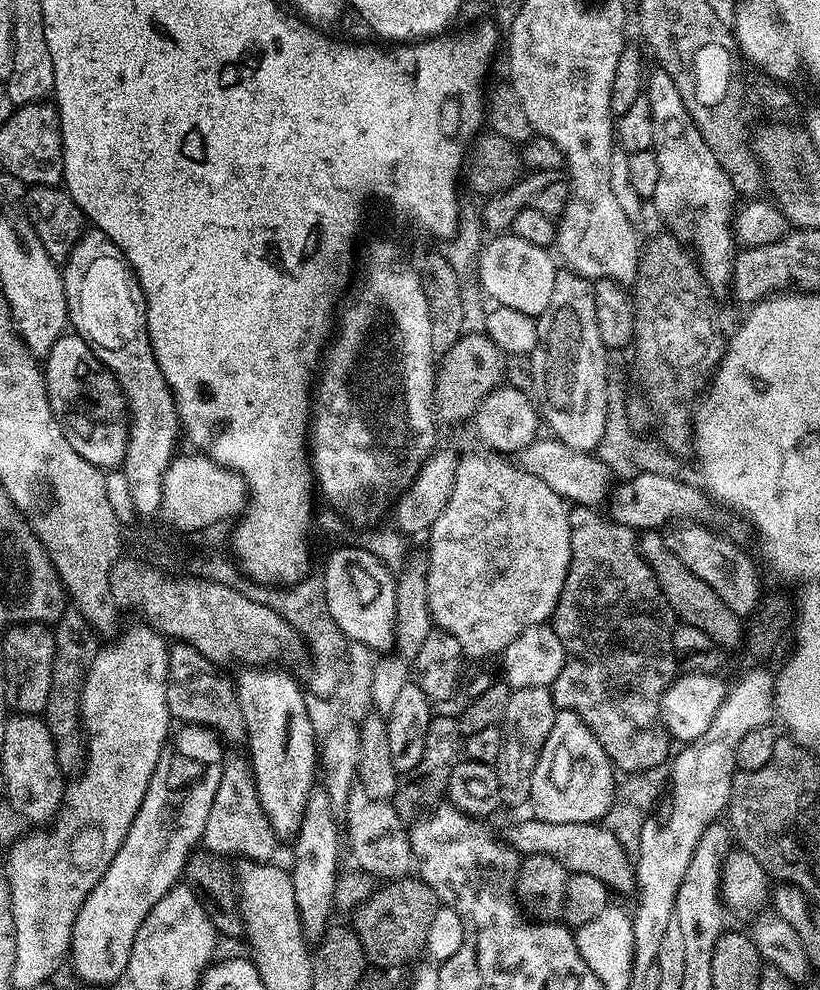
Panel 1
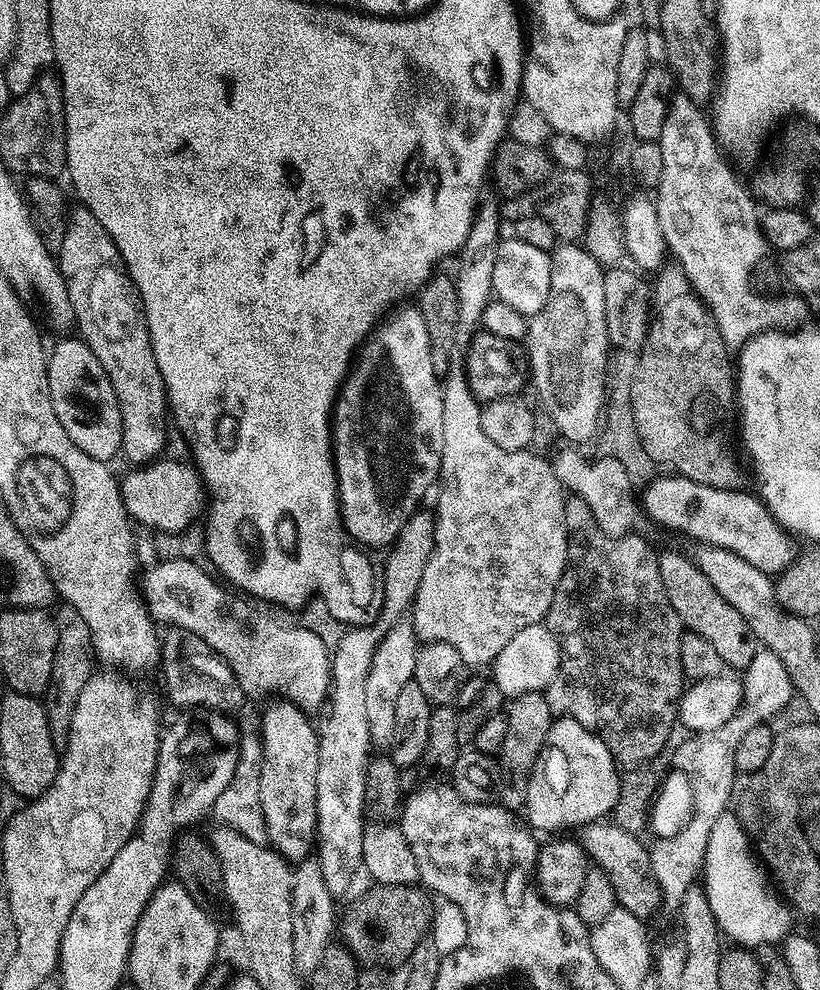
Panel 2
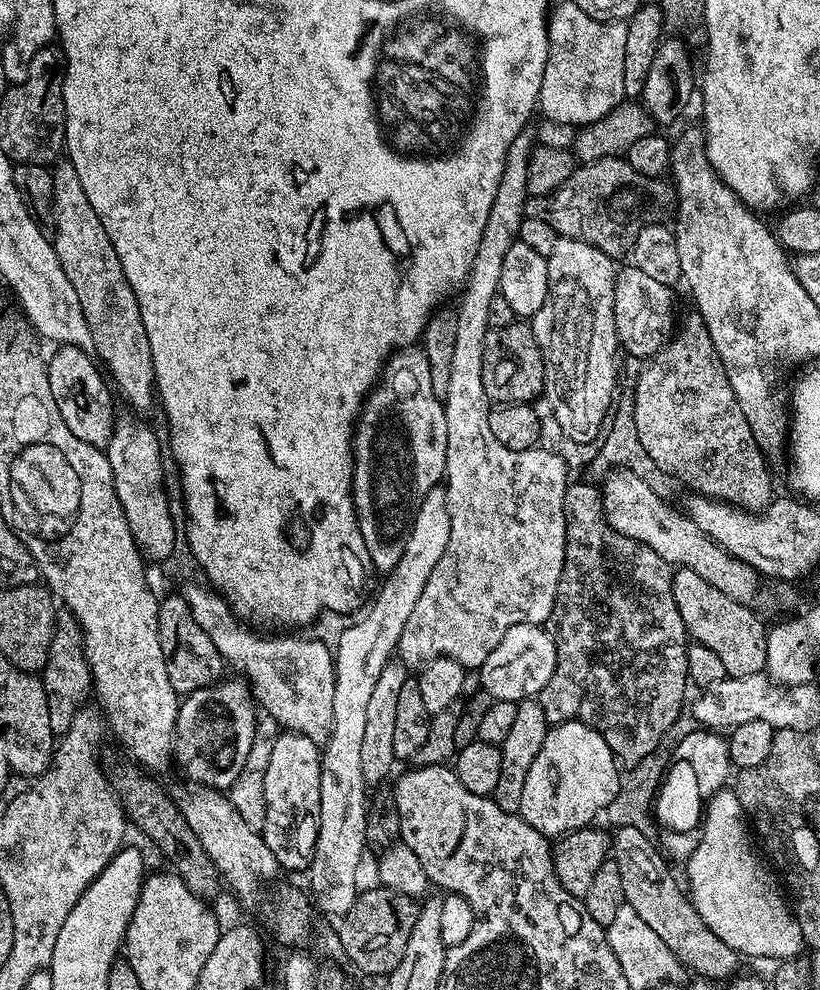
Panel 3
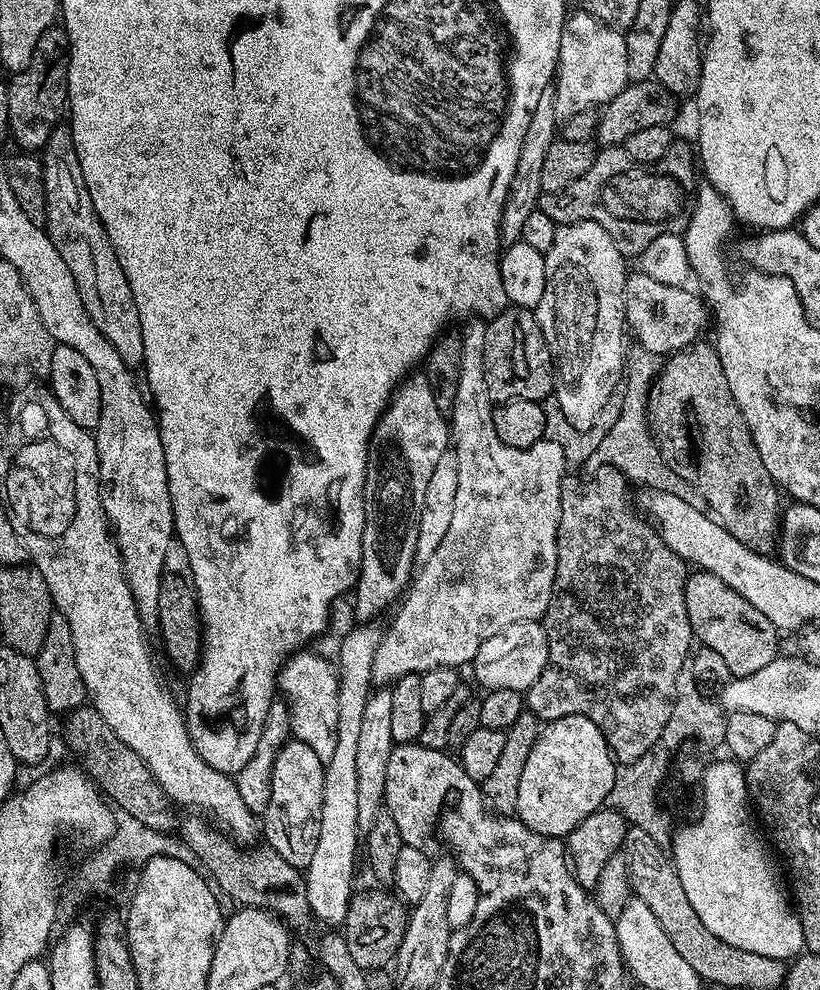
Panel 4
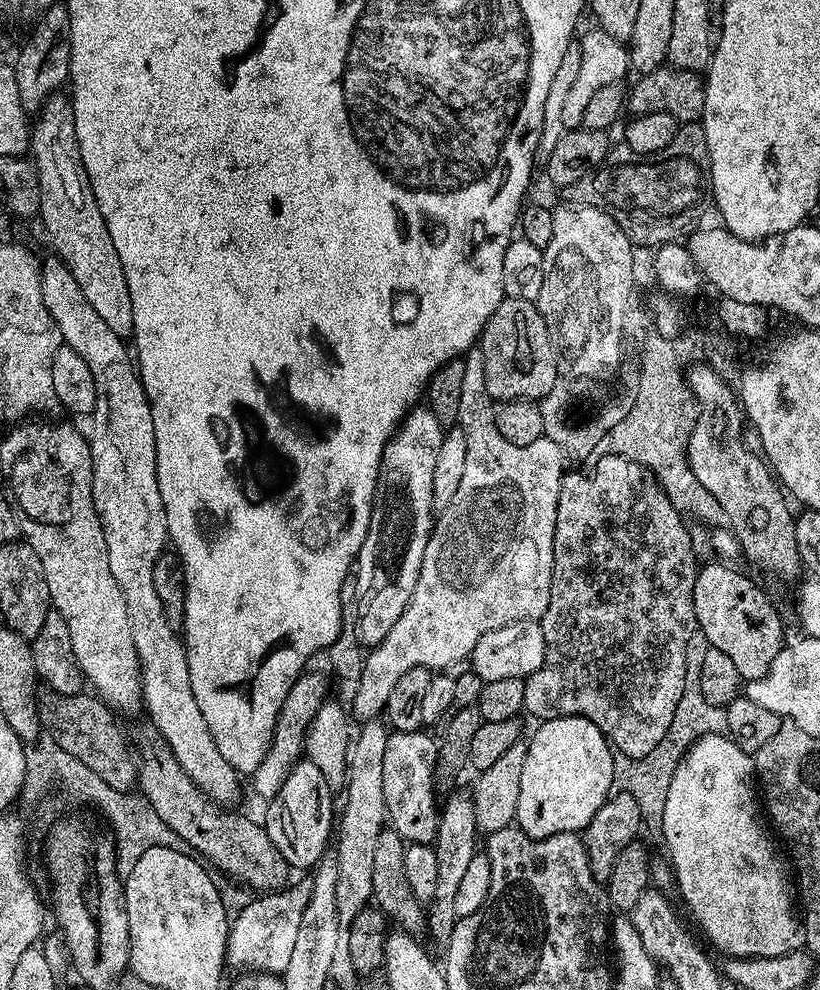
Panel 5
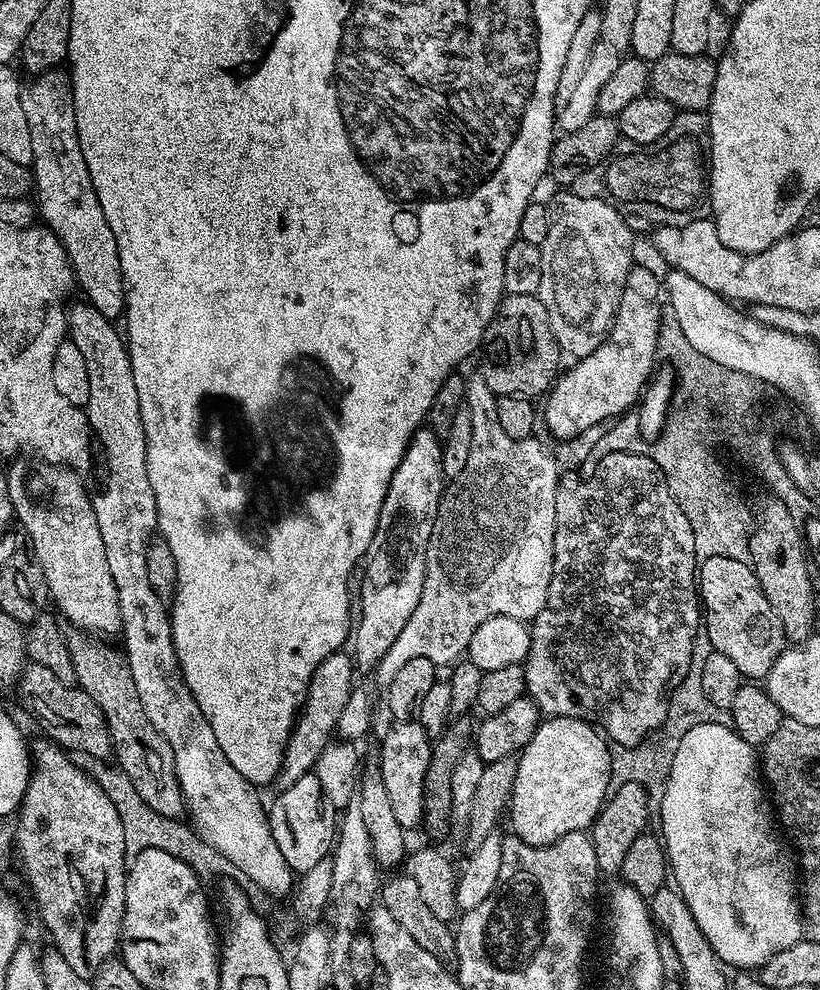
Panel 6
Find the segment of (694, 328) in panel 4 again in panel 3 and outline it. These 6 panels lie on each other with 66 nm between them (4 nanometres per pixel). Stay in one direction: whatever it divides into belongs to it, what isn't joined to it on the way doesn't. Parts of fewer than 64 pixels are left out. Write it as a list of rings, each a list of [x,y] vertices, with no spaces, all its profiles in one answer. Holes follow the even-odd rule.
[[[633,264],[617,269],[614,288],[614,314],[617,343],[629,357],[651,359],[671,337],[676,324],[674,318],[673,287],[648,277]]]

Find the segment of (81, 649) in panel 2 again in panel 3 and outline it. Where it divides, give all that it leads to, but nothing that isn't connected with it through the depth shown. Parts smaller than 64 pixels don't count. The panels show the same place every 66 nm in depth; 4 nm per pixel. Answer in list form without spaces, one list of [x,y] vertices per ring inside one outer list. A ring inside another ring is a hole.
[[[61,607],[56,613],[54,638],[50,638],[50,658],[46,658],[42,679],[46,690],[46,707],[50,713],[50,730],[53,737],[65,736],[70,730],[70,722],[74,722],[74,714],[78,714],[89,703],[94,692],[92,671],[84,649],[82,626],[66,607]]]

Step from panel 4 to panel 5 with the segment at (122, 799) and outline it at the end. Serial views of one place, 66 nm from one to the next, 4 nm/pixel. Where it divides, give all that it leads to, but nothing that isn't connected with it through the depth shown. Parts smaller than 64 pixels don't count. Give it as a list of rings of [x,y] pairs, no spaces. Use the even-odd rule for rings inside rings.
[[[45,691],[39,697],[38,703],[40,706],[40,723],[47,739],[53,740],[58,746],[62,746],[62,750],[66,750],[66,754],[74,754],[74,758],[78,758],[78,762],[82,762],[84,766],[94,770],[94,774],[98,774],[98,778],[102,778],[102,782],[106,782],[108,786],[114,786],[114,790],[127,792],[137,787],[137,757],[134,755],[133,749],[132,752],[128,749],[128,740],[124,737],[123,730],[116,725],[117,717],[99,696],[95,694],[63,696],[57,692]]]

